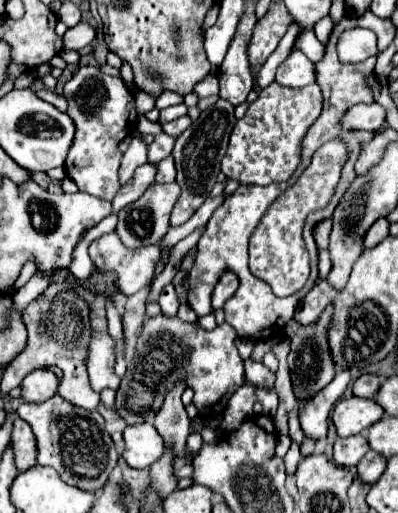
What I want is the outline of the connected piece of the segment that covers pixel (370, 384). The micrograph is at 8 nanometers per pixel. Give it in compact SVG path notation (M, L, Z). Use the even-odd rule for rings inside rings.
M362 374L356 382L354 382L354 386L352 386L352 392L354 392L354 396L358 396L358 398L374 398L376 396L376 392L378 392L378 388L380 388L380 378L378 376L374 376L374 374Z

